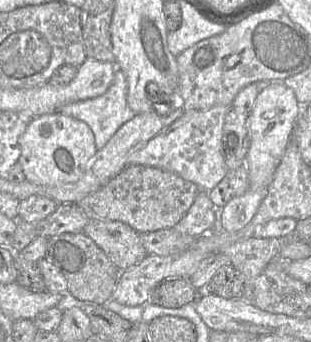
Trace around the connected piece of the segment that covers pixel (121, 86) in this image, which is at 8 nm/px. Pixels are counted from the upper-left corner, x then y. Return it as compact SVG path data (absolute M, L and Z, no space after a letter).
M116 65L113 82L104 94L66 104L59 113L86 123L94 133L97 150L101 150L116 131L136 115L127 102L127 80Z

